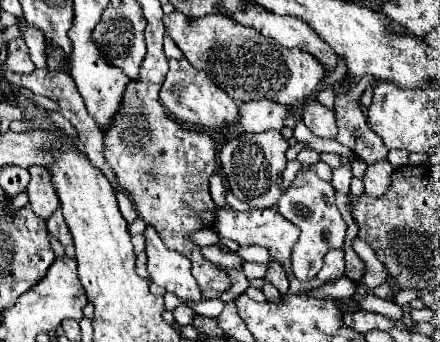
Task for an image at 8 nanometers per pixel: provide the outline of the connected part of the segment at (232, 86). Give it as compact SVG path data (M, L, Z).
M173 11L163 17L163 23L189 63L195 65L195 69L205 71L215 83L219 75L219 87L235 101L267 99L287 107L299 107L325 77L323 65L315 57L305 51L283 49L273 39L259 35L259 31L241 25L227 15L211 13L193 19Z

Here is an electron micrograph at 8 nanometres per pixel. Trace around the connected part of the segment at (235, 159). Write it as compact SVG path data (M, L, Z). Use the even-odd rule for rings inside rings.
M263 131L257 135L243 135L243 137L227 141L219 153L219 159L233 195L249 203L253 209L277 207L285 191L283 169L287 165L287 159L285 159L287 147L289 145L279 131Z

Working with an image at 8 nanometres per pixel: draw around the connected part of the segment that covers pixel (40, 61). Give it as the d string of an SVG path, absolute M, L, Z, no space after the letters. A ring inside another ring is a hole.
M19 15L17 21L19 21L17 25L19 25L21 33L23 33L23 39L25 39L25 43L27 43L29 51L31 51L31 59L35 61L37 69L45 69L47 65L45 65L45 59L43 59L43 51L45 51L45 37L43 37L43 31L41 31L39 27L29 27L23 15Z

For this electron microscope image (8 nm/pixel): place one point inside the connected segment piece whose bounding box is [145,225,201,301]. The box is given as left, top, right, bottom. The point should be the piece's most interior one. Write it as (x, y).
(169, 269)

